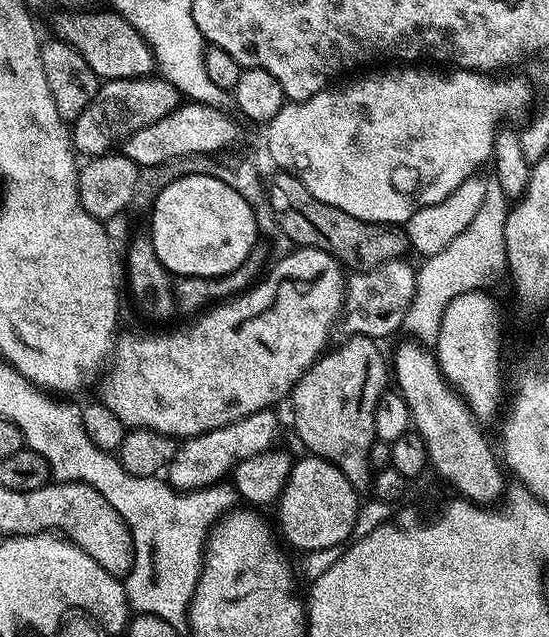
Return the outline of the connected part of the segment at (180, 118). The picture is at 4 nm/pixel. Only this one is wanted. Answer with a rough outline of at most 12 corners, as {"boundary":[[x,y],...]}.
{"boundary":[[182,103],[135,130],[123,155],[142,169],[224,153],[237,124]]}

